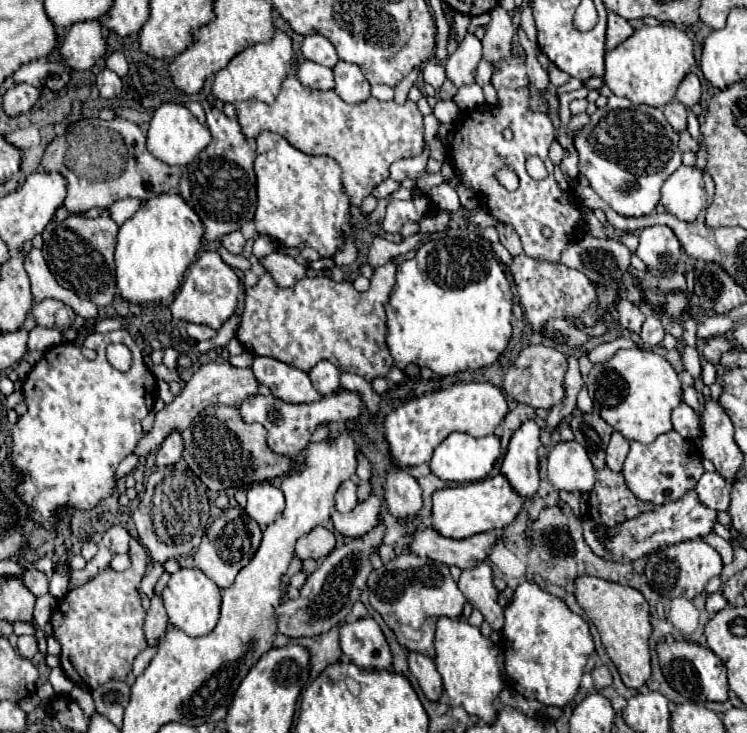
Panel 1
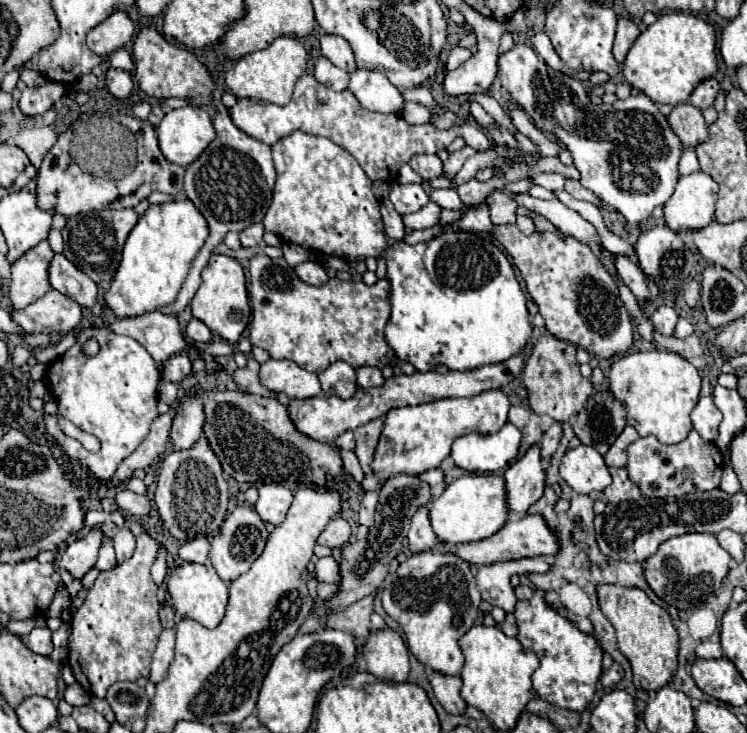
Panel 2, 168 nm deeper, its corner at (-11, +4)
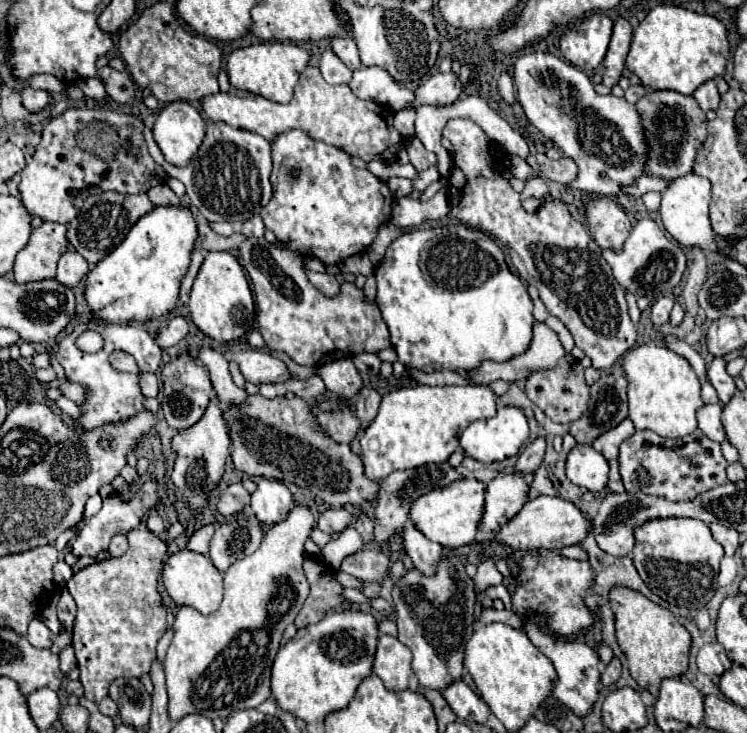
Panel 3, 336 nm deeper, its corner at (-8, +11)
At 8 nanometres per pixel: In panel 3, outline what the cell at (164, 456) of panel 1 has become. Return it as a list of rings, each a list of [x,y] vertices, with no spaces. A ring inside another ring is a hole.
[[[184,352],[162,366],[160,382],[164,384],[160,404],[162,404],[164,418],[170,424],[170,428],[184,430],[184,428],[190,428],[192,424],[196,424],[200,420],[200,416],[204,414],[204,410],[210,402],[210,396],[214,394],[214,388],[212,388],[212,382],[208,378],[208,370],[204,368],[204,364],[198,364],[190,352]]]

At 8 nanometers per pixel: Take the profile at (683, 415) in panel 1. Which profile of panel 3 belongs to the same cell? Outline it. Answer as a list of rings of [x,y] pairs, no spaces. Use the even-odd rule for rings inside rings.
[[[704,404],[698,410],[698,428],[714,442],[726,440],[726,432],[724,432],[724,426],[720,422],[720,414],[722,414],[720,404]]]

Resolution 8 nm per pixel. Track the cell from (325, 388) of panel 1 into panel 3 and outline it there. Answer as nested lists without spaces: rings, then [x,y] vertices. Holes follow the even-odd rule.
[[[340,358],[340,360],[328,362],[318,370],[318,374],[322,376],[328,390],[332,390],[344,398],[356,396],[360,392],[360,388],[364,386],[356,366],[352,364],[352,358]]]

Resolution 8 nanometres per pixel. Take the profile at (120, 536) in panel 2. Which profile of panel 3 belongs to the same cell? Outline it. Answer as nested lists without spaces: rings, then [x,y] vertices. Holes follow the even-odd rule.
[[[116,534],[116,536],[112,538],[112,542],[110,542],[110,548],[108,548],[110,556],[122,556],[126,550],[128,550],[128,540],[126,540],[126,536],[124,536],[124,534]]]

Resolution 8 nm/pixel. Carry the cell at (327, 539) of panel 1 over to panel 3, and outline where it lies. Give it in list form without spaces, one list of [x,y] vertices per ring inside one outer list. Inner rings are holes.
[[[330,508],[324,510],[318,518],[318,528],[326,534],[338,534],[354,522],[354,516],[346,508]]]

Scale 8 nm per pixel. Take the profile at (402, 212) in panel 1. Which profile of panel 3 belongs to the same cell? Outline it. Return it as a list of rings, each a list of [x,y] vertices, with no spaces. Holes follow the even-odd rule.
[[[390,178],[388,180],[388,186],[390,186],[390,190],[392,190],[392,194],[396,198],[408,196],[412,192],[412,182],[408,178]]]

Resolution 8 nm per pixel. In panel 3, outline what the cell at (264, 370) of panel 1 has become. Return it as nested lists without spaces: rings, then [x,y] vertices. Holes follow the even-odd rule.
[[[240,350],[240,352],[224,352],[226,360],[234,360],[240,366],[242,376],[260,386],[260,384],[274,384],[274,382],[286,382],[290,378],[290,372],[286,364],[268,352],[260,350]]]

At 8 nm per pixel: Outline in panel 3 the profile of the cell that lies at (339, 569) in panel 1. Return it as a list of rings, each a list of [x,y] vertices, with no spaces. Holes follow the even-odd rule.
[[[448,462],[426,464],[420,468],[412,468],[412,470],[398,470],[398,472],[392,472],[388,478],[384,478],[380,482],[380,492],[378,492],[376,510],[374,510],[374,546],[382,550],[384,544],[390,544],[392,534],[398,534],[398,530],[404,526],[404,522],[408,522],[408,512],[416,498],[434,490],[436,486],[442,488],[460,478],[464,478],[464,476],[456,468],[452,468]]]

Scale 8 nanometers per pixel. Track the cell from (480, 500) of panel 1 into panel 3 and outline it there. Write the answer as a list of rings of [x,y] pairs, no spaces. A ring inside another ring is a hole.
[[[476,478],[456,480],[444,488],[432,490],[416,498],[410,508],[410,520],[428,540],[438,542],[440,546],[446,548],[466,546],[474,540],[478,532],[478,522],[484,512],[484,494],[486,494],[486,486]]]

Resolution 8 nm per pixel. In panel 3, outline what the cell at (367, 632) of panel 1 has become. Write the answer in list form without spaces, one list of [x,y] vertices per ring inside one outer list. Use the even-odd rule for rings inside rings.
[[[380,636],[374,674],[392,692],[402,692],[408,688],[408,678],[412,674],[412,652],[394,636]]]

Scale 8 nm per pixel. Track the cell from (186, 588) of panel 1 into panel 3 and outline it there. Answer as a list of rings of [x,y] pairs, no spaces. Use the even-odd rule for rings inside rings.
[[[192,550],[174,552],[164,564],[162,582],[164,582],[168,596],[178,606],[192,606],[202,614],[212,614],[218,610],[218,606],[222,602],[222,572],[216,570],[212,560],[204,554],[198,554]]]

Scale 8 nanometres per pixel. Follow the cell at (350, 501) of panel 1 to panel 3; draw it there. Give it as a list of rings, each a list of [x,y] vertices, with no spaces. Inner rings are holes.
[[[414,384],[408,388],[392,388],[382,396],[376,418],[360,434],[366,476],[370,480],[382,480],[396,470],[446,462],[458,448],[460,428],[464,430],[470,422],[492,418],[494,414],[496,394],[488,386]]]

